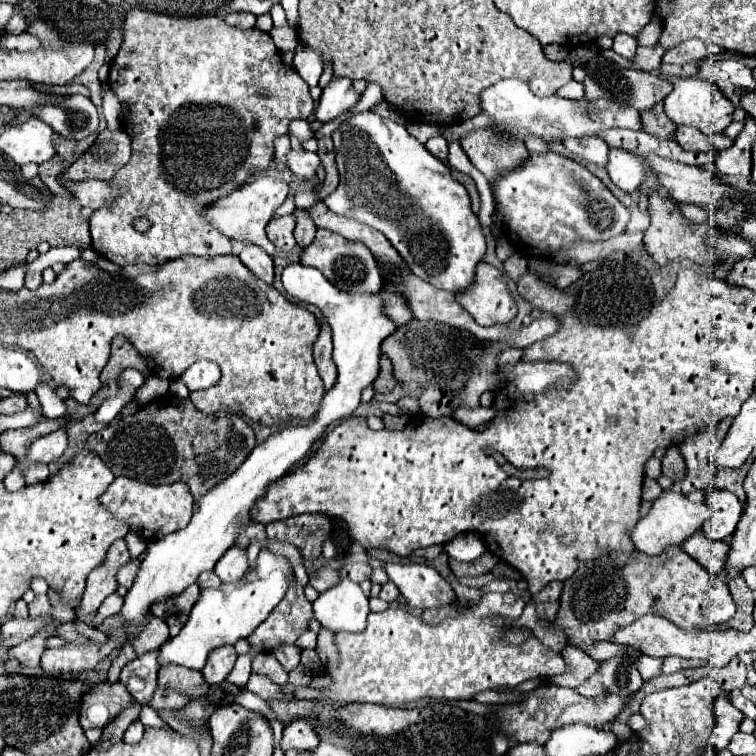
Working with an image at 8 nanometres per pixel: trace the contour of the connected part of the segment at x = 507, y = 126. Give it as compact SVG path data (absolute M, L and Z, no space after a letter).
M501 80L481 94L481 108L485 114L493 116L493 126L503 128L523 140L527 134L545 138L545 140L563 140L567 136L583 138L599 134L607 128L629 128L641 130L641 114L633 106L621 106L617 102L599 98L599 100L567 100L559 96L535 96L531 88L521 80Z

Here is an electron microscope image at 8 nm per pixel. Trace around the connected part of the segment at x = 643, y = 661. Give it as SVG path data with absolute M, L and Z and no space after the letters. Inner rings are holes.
M645 654L639 655L636 664L643 680L651 680L651 678L659 676L661 668L663 668L661 658L651 658L651 656L645 656Z

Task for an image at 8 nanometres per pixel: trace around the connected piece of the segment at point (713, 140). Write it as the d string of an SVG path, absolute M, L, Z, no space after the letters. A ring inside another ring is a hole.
M679 126L673 134L675 142L689 152L719 152L733 146L733 140L719 134L719 136L705 136L695 126Z

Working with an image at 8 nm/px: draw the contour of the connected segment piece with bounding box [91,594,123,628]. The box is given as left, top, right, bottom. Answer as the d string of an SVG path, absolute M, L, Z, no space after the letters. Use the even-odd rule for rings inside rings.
M111 594L111 596L107 596L107 598L103 600L103 604L99 606L99 611L95 615L91 623L91 627L98 628L107 618L107 616L117 614L121 606L123 606L123 598L121 598L119 594Z

